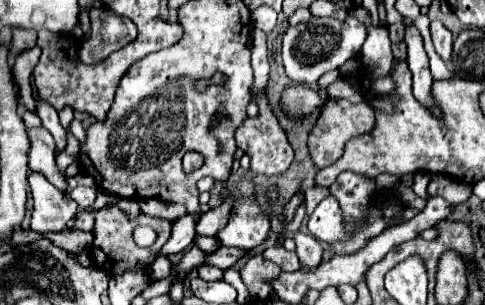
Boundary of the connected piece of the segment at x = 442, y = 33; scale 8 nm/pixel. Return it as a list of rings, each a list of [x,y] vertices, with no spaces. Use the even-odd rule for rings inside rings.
[[[434,20],[434,22],[430,22],[430,34],[432,34],[436,52],[448,62],[450,54],[452,54],[452,40],[454,40],[452,32],[440,20]]]

